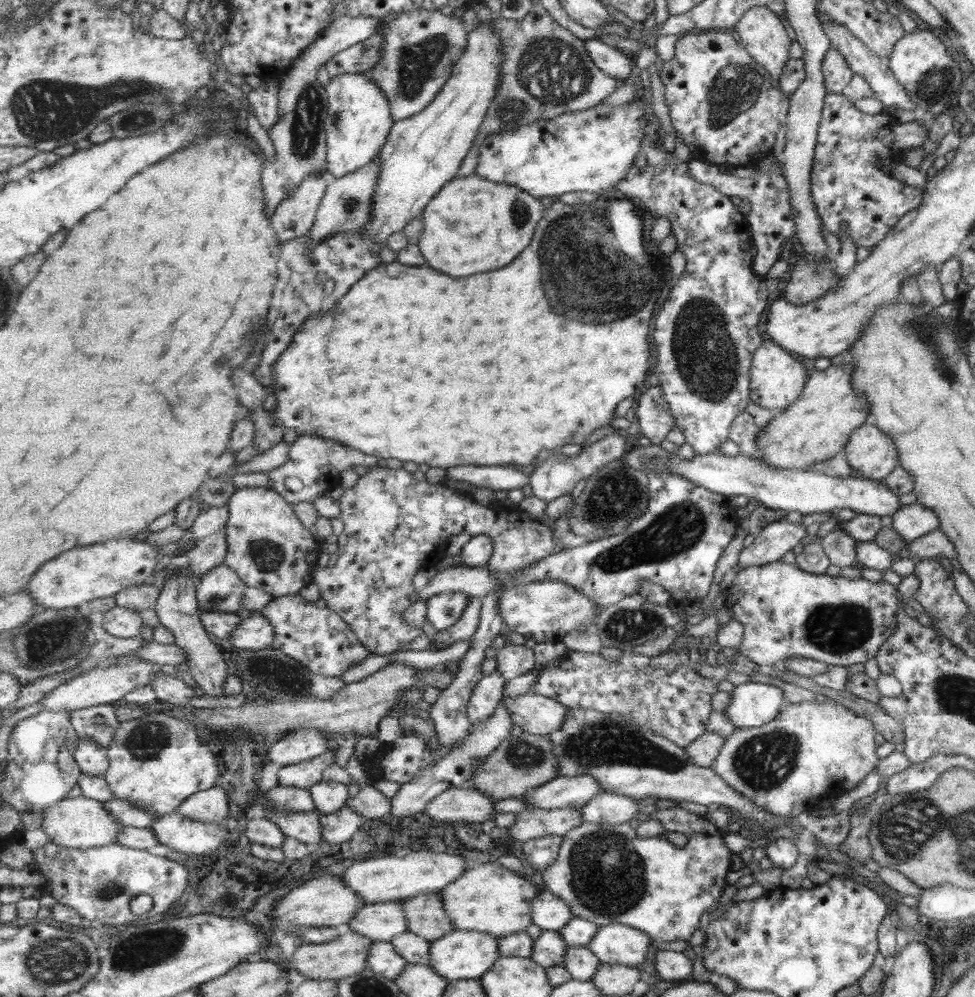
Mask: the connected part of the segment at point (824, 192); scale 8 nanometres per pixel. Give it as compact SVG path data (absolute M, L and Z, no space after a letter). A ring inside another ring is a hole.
M828 92L823 99L822 110L820 114L819 126L817 126L817 140L814 149L813 166L811 166L811 178L809 183L811 183L811 199L815 203L815 209L817 209L817 215L821 217L821 223L823 223L823 228L829 231L829 234L833 236L847 236L851 242L853 242L855 247L863 246L863 248L870 248L874 244L877 244L884 236L889 232L889 229L893 227L895 222L903 216L907 211L913 210L916 206L919 206L919 202L922 199L922 189L918 189L912 186L906 186L903 183L895 180L887 171L883 171L879 167L879 163L883 162L902 162L901 154L904 150L909 151L911 148L921 147L925 140L925 132L921 124L917 124L916 120L906 123L899 123L895 117L895 114L867 114L859 111L853 103L851 103L852 98L843 96L842 94L834 94L833 92Z

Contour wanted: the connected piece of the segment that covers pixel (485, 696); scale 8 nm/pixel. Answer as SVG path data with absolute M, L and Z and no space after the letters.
M497 668L492 673L481 677L468 702L467 710L472 725L489 719L495 713L504 698L508 681Z

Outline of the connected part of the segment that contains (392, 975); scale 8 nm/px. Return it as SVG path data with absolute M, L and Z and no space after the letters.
M379 941L371 946L369 952L370 969L390 980L397 980L409 967L409 961L395 952L395 945L391 941Z

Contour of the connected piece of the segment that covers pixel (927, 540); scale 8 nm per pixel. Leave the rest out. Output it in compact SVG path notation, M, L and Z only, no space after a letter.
M935 530L909 542L908 551L921 560L941 557L943 561L955 559L955 545L953 545L943 532Z

